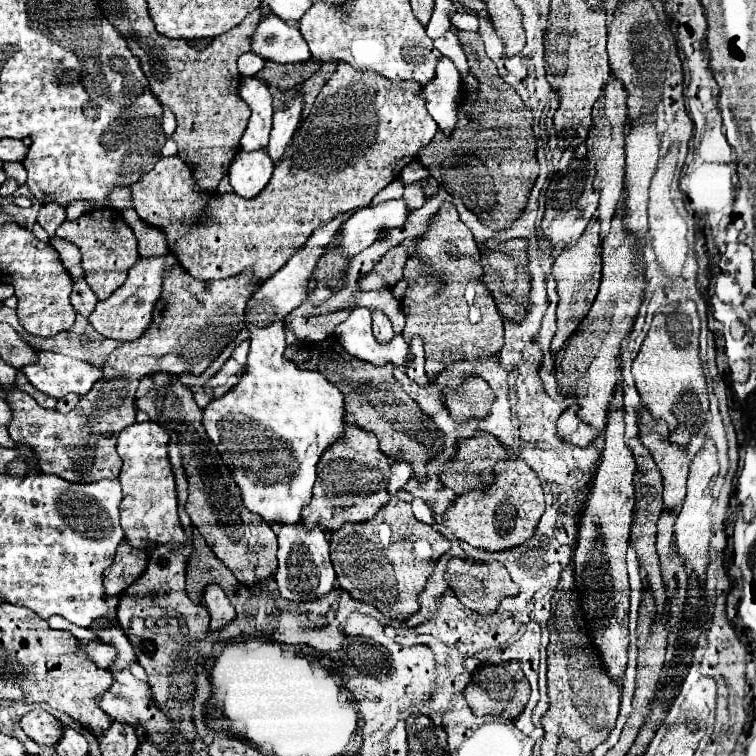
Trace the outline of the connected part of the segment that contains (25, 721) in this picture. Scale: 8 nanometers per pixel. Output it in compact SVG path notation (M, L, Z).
M32 710L22 716L20 728L38 744L54 746L62 736L62 722L46 710Z

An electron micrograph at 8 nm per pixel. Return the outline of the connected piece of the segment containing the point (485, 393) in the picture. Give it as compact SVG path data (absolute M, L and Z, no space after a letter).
M470 374L464 378L462 384L456 388L444 388L444 402L450 414L456 422L462 422L466 418L484 418L490 410L490 404L494 400L494 394L490 386L476 374Z

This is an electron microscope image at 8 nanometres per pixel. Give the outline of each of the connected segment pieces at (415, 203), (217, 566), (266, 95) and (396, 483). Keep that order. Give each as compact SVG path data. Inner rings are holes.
M408 184L408 186L404 188L404 200L406 200L406 206L408 206L410 210L416 210L416 208L420 208L420 206L424 204L426 196L424 196L424 192L422 192L416 184Z
M192 536L194 552L190 554L190 564L186 566L186 592L192 602L200 602L206 584L218 584L228 596L232 596L238 588L238 580L234 574L214 556L214 552L204 544L204 538Z
M242 78L238 96L250 106L252 116L248 120L248 128L240 140L242 150L260 150L268 144L268 134L272 130L272 94L262 80Z
M394 460L394 462L390 464L390 480L388 480L388 490L390 490L390 494L398 492L410 476L412 476L410 464L406 464L404 460Z

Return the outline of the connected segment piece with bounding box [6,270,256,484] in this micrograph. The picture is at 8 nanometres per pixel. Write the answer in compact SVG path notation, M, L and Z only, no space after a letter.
M184 270L168 272L150 328L138 340L122 344L108 356L104 378L80 398L72 412L60 414L56 410L42 408L30 394L20 390L6 398L14 410L14 418L8 424L10 438L16 444L34 448L44 474L56 474L68 482L82 484L116 478L122 466L122 460L116 454L116 440L126 426L134 424L134 394L138 378L154 372L168 372L176 376L182 372L204 372L208 364L226 348L226 344L232 342L242 328L246 328L244 308L254 290L256 284L250 284L246 274L214 280L210 288L206 288L204 282L194 280Z

